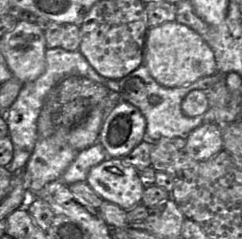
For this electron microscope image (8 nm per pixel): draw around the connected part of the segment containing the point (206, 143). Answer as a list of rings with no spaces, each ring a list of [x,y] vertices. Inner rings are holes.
[[[201,124],[186,138],[183,151],[196,161],[206,161],[223,149],[223,127],[220,124]]]

